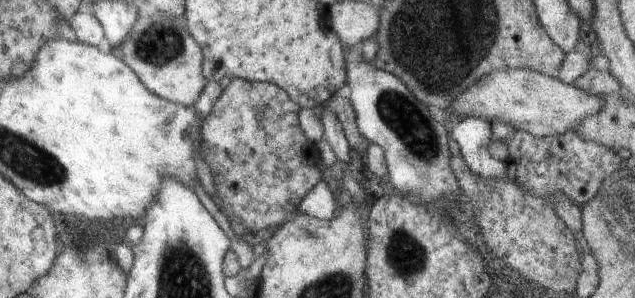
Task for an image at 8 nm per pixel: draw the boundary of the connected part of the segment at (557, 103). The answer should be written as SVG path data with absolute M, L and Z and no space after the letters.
M502 67L501 70L495 70L495 72L483 76L481 80L477 80L473 86L469 86L459 98L453 100L451 110L461 120L465 120L465 118L483 118L487 122L501 120L501 122L513 126L515 130L524 130L535 137L551 137L561 136L571 130L577 133L579 122L585 116L599 112L603 108L603 104L605 104L605 100L603 100L602 93L582 91L575 84L565 84L557 77L553 78L529 69Z

